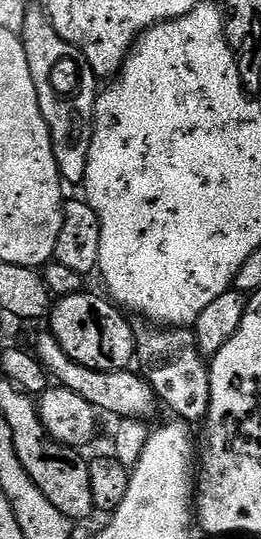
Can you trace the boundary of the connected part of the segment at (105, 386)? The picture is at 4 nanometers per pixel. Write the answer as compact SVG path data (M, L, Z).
M42 331L31 344L31 352L37 358L37 362L45 369L50 378L53 377L58 386L62 389L75 391L75 395L83 395L87 403L91 403L102 414L110 413L113 419L132 419L135 421L145 421L153 417L159 410L159 402L153 388L140 372L120 369L114 373L107 371L95 371L91 367L83 367L59 347L59 341L55 339L53 333Z

